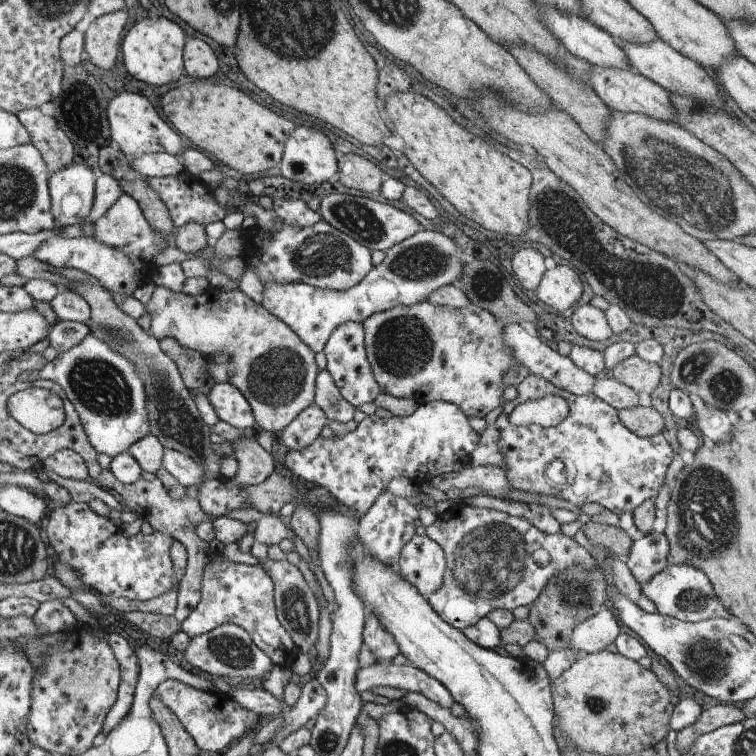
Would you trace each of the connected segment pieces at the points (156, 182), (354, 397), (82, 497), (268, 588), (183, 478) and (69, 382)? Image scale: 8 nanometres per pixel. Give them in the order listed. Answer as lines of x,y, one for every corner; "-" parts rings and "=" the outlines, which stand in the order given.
186,170
178,175
168,177
146,177
145,182
168,208
176,229
189,223
199,223
206,226
209,223
222,221
229,213
226,207
216,201
214,190
208,189
197,176
=
349,321
341,325
331,335
330,341
325,346
324,354
327,359
327,372
332,376
341,396
354,407
374,402
383,393
382,388
375,382
373,371
368,363
362,323
=
47,472
51,482
62,486
70,494
73,502
89,503
90,500
98,499
108,505
110,509
122,510
120,502
110,495
106,490
98,487
95,483
84,480
64,479
55,473
=
212,555
202,574
201,600
181,630
190,638
207,634
220,625
233,623
250,634
252,641
274,665
290,668
299,653
289,632
279,622
275,610
275,584
261,563
256,566
238,564
225,556
=
164,448
163,468
185,488
200,485
205,478
203,469
192,458
173,449
=
87,335
77,346
62,352
40,370
24,372
20,380
48,379
66,391
82,420
88,441
100,454
114,459
151,433
147,390
135,364
96,335

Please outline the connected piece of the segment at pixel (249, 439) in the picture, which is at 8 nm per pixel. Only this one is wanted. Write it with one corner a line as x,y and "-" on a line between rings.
244,431
232,445
239,465
239,472
234,478
238,487
260,485
276,472
278,466
271,452
266,452
258,444
254,433

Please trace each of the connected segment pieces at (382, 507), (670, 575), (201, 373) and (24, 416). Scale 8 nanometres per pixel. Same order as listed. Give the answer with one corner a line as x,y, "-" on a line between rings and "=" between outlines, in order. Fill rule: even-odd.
384,491
378,497
378,500
375,502
369,510
368,513
360,518
360,528
358,528
357,536
365,549
365,552
372,556
376,561
379,561
381,564
387,565
388,567
394,568
398,572
398,562
401,556
402,548
406,544
410,543
410,540
413,540
413,537
416,535
416,519
419,518
419,509
424,509
425,507
417,507
418,505
414,503
413,499
399,498
398,496
393,496
392,494
=
668,565
656,574
655,578
642,585
641,592
652,600
660,615
667,615
680,621
698,623
714,618
733,618
714,595
708,576
689,565
=
174,338
159,341
161,350
176,364
183,384
194,398
212,391
216,382
209,374
206,356
182,347
=
29,387
16,393
7,410
23,428
36,435
46,435
65,422
63,398
50,388

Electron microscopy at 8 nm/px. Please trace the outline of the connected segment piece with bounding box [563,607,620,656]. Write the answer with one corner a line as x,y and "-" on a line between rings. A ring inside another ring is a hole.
602,607
599,614
588,618
587,621
575,627
575,633
569,639
568,647
563,648
577,651
579,656
604,651
620,635
618,624
614,614

